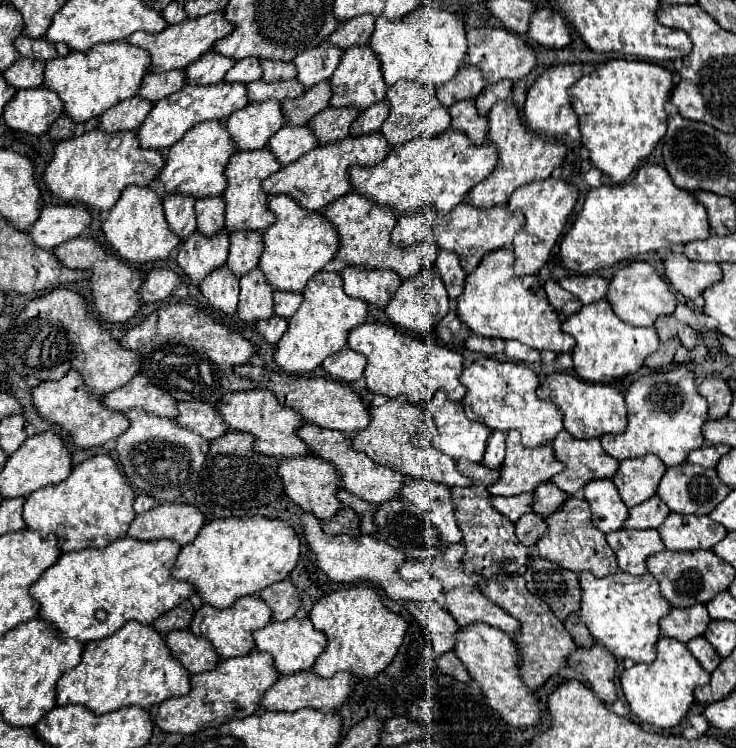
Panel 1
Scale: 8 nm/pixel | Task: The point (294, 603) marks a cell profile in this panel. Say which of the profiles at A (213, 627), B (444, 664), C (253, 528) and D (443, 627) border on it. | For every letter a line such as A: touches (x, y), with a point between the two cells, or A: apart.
A: touches (266, 604)
B: apart
C: touches (273, 584)
D: apart

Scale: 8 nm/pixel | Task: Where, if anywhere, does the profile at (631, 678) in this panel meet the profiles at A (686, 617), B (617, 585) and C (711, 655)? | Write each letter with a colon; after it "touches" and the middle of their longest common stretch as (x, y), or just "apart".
A: touches (674, 638)
B: touches (655, 656)
C: touches (696, 659)

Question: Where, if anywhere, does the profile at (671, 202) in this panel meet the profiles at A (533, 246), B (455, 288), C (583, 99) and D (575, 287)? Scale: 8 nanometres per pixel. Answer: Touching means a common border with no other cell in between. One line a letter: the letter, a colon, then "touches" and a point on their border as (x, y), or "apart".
A: touches (566, 228)
B: apart
C: touches (631, 176)
D: touches (583, 274)

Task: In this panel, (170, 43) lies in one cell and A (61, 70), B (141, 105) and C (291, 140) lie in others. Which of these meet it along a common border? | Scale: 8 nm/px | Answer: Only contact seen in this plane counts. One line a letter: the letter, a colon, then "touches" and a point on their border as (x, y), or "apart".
A: touches (144, 50)
B: apart
C: apart

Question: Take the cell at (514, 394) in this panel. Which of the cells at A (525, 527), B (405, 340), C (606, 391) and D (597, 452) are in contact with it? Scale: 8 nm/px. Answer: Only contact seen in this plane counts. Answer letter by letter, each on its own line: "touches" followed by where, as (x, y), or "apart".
A: apart
B: touches (462, 383)
C: touches (552, 402)
D: touches (556, 436)

